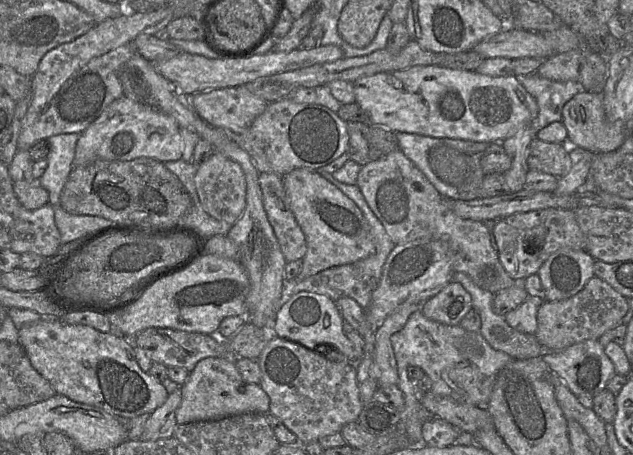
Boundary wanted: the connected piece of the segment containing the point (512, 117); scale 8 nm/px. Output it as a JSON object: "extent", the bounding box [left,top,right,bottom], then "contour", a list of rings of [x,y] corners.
{"extent":[353,65,538,142],"contour":[[[419,65],[404,70],[381,72],[357,79],[353,83],[356,102],[367,112],[370,124],[393,132],[406,132],[434,138],[451,138],[474,142],[499,142],[526,124],[533,124],[538,113],[536,100],[515,75],[488,76],[476,71]]]}

